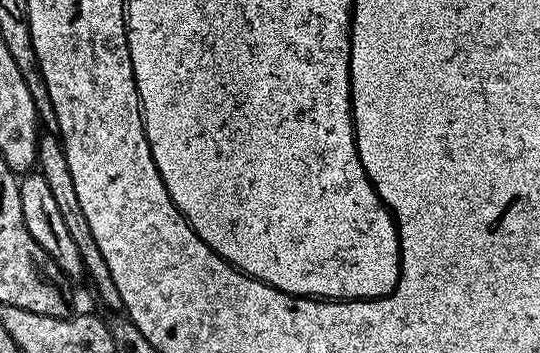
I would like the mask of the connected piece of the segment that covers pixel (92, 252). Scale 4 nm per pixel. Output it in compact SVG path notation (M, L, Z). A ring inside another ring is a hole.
M39 136L36 169L37 172L44 175L48 188L52 191L54 200L58 204L60 215L64 218L68 235L72 235L72 243L76 243L76 251L80 251L80 259L82 260L85 276L87 278L90 276L90 281L94 284L94 289L98 292L99 299L108 308L114 309L110 311L121 310L120 290L116 288L116 283L112 280L112 271L108 271L108 263L104 260L104 254L101 253L100 246L92 235L92 227L88 227L88 219L84 216L84 210L80 207L80 199L76 196L76 183L72 183L72 171L68 167L66 152L57 136Z

